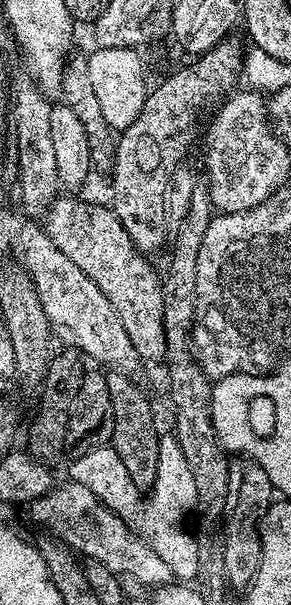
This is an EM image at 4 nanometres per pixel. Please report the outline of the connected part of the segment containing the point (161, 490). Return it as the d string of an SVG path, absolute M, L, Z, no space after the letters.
M173 434L162 435L160 441L157 476L152 482L153 496L141 496L142 489L133 481L131 474L127 474L127 466L119 462L119 454L115 454L111 446L102 446L76 457L70 463L73 465L67 476L70 481L87 486L106 507L128 524L130 531L167 562L178 581L189 582L189 579L192 581L196 577L199 570L197 537L190 529L189 532L185 529L185 512L192 508L193 512L198 507L195 481L177 437Z

